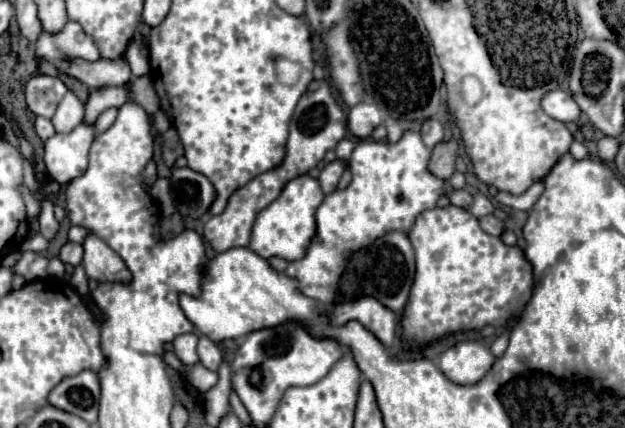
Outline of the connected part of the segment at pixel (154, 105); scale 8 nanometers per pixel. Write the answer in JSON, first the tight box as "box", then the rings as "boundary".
{"box":[128,77,160,115],"boundary":[[[132,77],[130,83],[128,83],[128,91],[132,95],[132,99],[142,105],[150,115],[154,115],[160,105],[158,105],[158,97],[156,97],[156,91],[152,87],[152,81],[150,77]]]}

